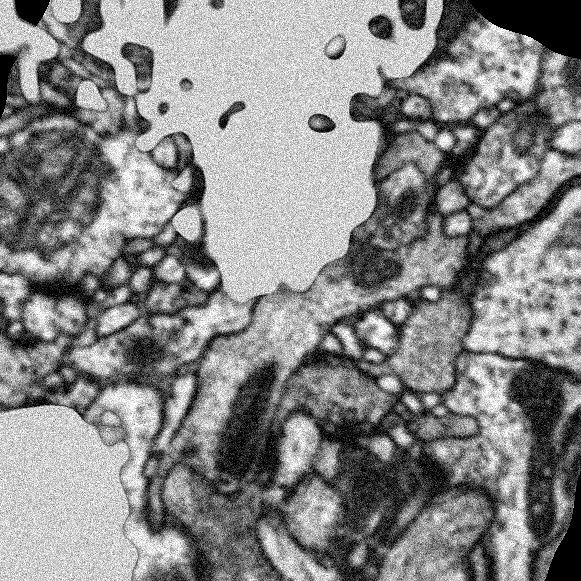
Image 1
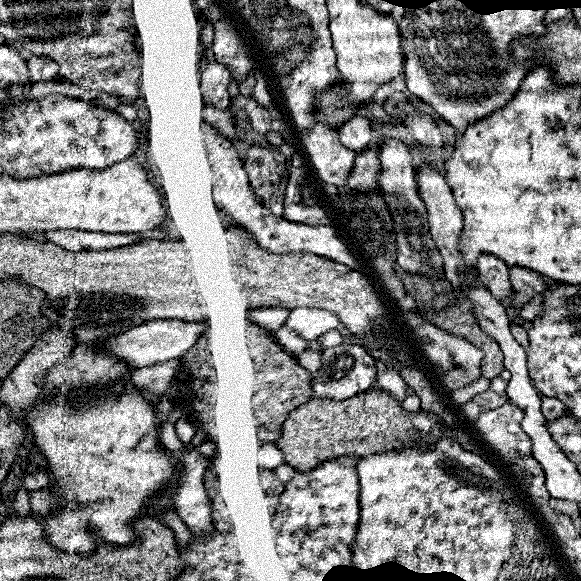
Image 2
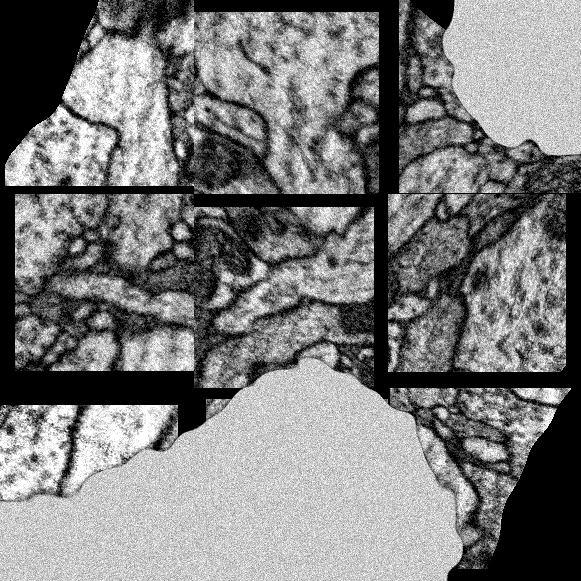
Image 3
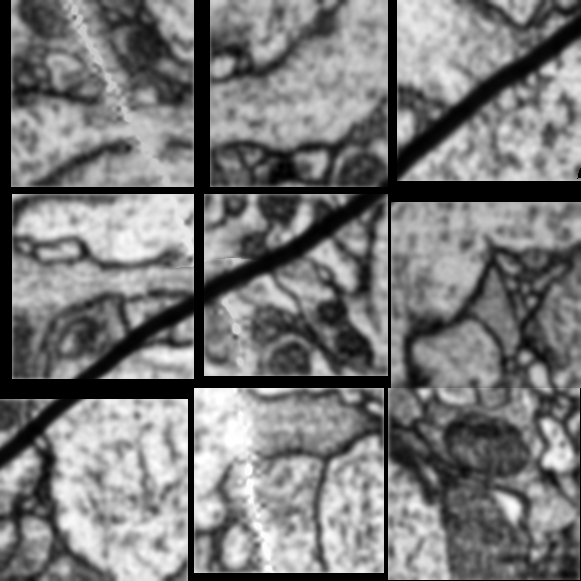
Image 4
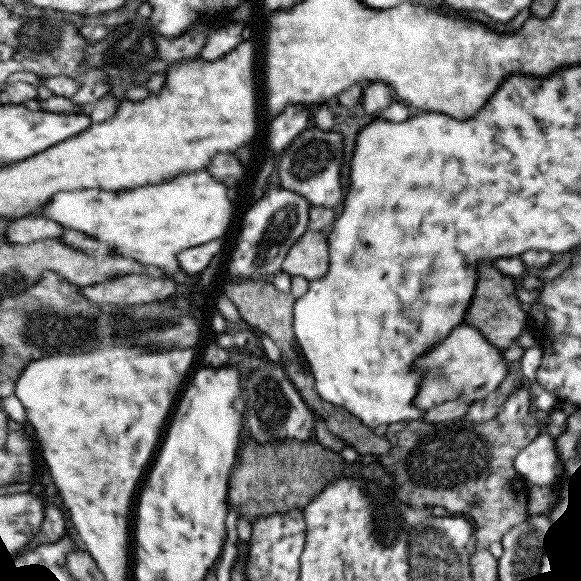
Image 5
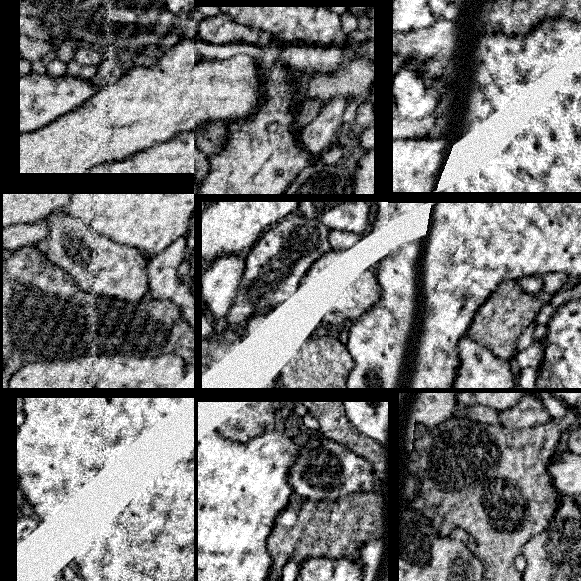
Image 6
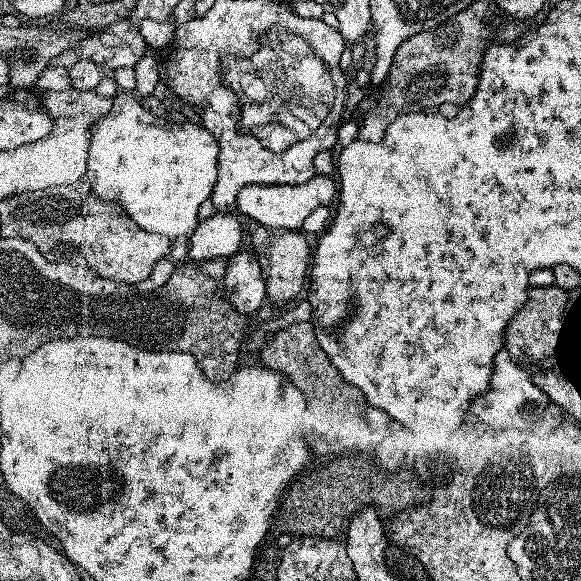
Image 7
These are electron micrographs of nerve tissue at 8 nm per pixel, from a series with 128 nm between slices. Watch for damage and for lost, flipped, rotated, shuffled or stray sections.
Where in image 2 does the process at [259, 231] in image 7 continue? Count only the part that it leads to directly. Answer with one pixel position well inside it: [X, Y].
[367, 234]

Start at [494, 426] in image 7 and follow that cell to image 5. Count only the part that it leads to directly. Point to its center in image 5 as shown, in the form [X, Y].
[460, 371]

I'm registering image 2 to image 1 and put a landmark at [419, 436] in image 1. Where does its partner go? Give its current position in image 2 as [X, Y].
[192, 466]

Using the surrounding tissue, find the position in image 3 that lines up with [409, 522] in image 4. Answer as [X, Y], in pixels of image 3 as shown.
[553, 295]

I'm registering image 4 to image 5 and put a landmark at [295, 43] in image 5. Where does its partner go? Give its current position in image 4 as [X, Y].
[339, 47]

